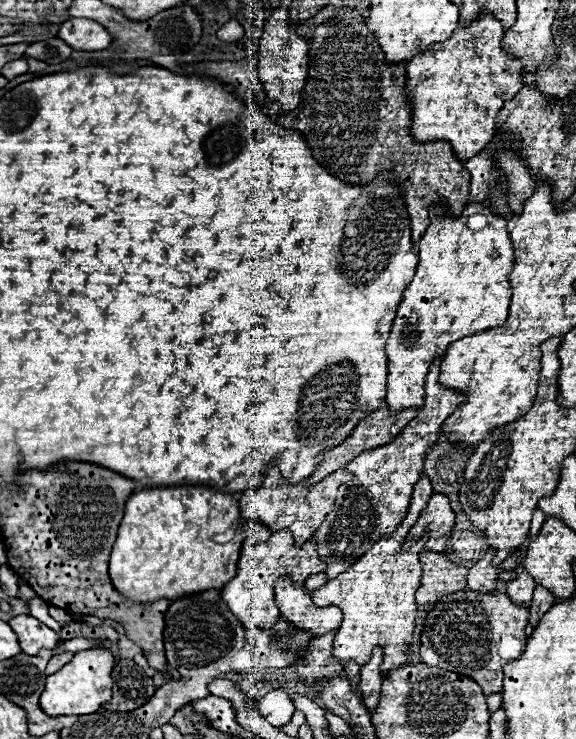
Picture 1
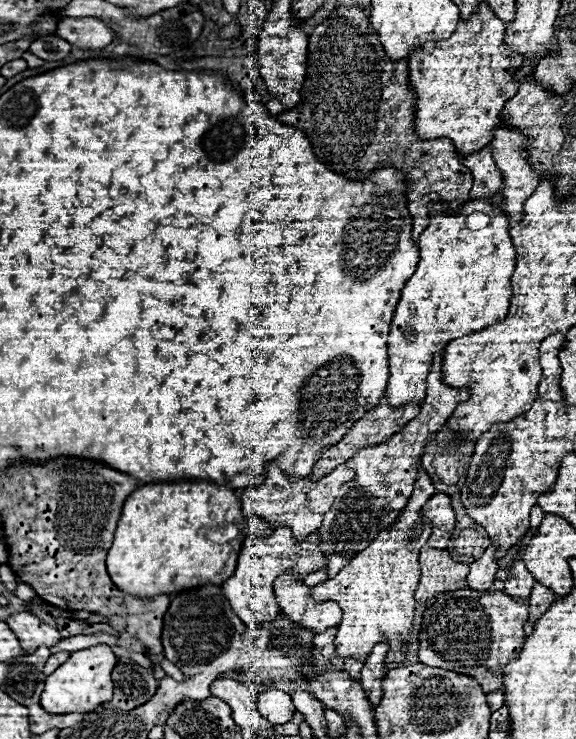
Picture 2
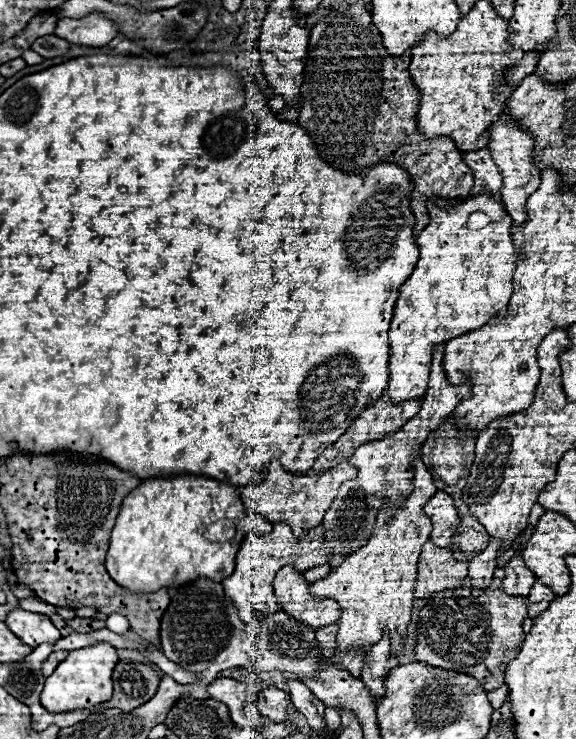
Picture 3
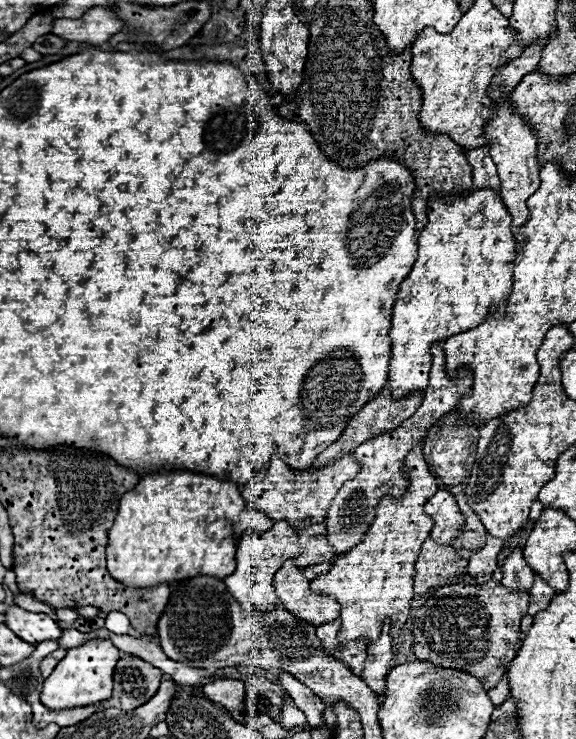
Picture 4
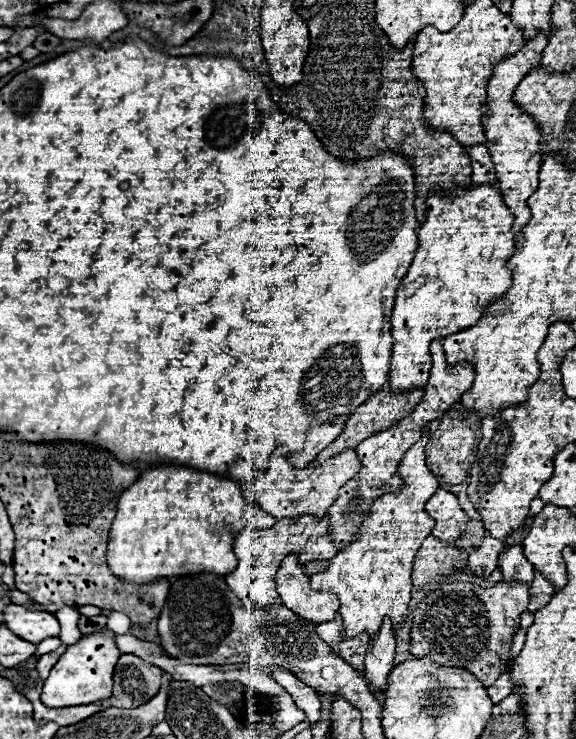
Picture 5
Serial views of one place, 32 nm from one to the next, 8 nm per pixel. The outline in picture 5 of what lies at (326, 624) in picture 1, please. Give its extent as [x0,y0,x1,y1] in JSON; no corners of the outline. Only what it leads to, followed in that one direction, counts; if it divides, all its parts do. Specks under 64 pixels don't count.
[276,556,340,624]

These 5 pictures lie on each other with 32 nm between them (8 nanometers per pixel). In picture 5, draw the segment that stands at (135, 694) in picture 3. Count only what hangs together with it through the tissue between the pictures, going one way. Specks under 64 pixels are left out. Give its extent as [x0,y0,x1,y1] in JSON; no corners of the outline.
[100,654,162,708]

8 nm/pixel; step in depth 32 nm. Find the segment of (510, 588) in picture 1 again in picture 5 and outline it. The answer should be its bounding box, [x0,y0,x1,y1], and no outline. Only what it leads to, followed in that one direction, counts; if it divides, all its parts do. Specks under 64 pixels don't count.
[500,546,534,584]

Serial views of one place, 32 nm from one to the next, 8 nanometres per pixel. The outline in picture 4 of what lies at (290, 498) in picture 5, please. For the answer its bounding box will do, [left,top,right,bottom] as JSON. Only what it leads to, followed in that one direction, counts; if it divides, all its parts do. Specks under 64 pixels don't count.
[242,454,360,528]

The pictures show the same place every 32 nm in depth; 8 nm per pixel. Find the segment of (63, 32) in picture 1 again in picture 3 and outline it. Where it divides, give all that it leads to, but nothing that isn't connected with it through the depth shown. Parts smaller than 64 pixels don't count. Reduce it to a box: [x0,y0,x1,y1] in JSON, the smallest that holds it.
[54,14,118,48]

